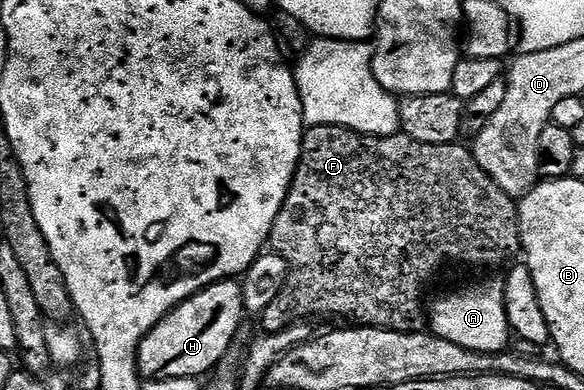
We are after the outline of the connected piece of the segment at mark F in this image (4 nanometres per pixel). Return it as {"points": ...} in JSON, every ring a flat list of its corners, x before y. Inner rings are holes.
{"points":[[319,125,308,126,301,139,301,158,297,169,293,173,293,181,285,196,283,207,279,215,275,215,273,230,269,233,268,244,275,252,289,264,289,274,285,280,283,291,259,315,261,329,266,333,278,333,288,325,304,322,305,317,346,317,346,322,356,323,370,329,390,329,400,333,419,333,427,325,427,301,425,305,425,284,444,267,445,261,458,261,461,265,470,265,473,269,485,269,488,265,501,265,508,257,522,252,521,248,521,215,519,205,512,197,508,197,479,167,473,158,472,148,461,146,461,143,452,145,432,145,419,143,419,139,411,139,405,133,398,132,390,137,373,137,343,126]]}

